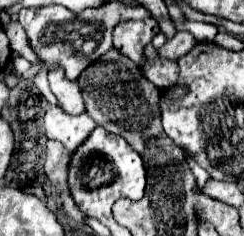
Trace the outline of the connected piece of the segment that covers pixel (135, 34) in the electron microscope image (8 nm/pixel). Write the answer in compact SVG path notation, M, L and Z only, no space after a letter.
M150 17L144 21L126 21L114 27L114 47L130 57L138 67L146 63L144 47L160 31L158 23Z

